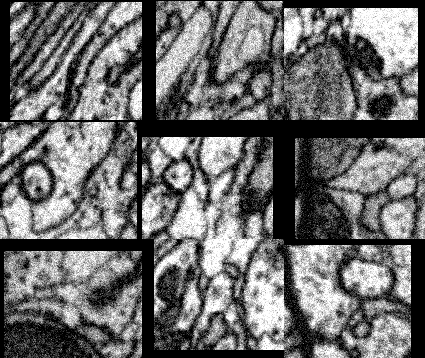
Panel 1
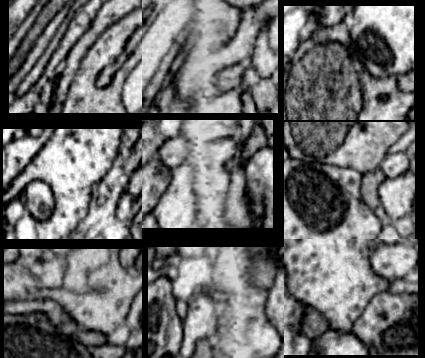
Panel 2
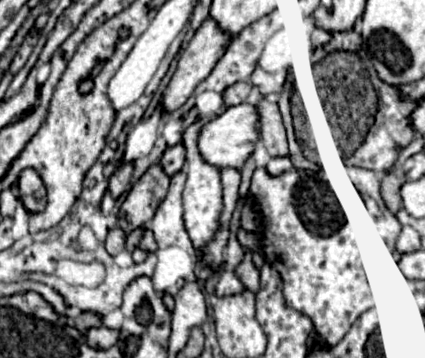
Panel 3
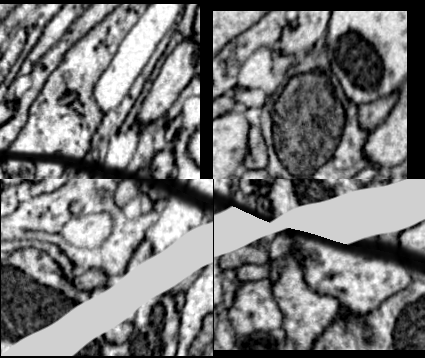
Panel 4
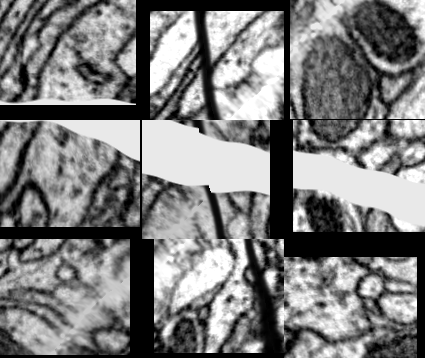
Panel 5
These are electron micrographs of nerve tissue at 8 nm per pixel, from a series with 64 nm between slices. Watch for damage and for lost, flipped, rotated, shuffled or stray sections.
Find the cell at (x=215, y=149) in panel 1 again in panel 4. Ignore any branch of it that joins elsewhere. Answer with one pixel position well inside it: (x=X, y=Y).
(x=220, y=148)

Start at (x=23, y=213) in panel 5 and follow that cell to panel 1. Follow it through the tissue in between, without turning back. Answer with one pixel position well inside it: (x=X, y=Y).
(x=37, y=181)

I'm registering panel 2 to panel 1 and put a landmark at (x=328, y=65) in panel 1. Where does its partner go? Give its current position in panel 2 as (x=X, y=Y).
(x=335, y=56)

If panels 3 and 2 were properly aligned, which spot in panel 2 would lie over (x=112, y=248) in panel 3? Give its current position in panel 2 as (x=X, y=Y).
(x=126, y=261)

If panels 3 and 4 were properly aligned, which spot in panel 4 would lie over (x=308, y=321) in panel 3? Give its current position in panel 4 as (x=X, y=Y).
(x=332, y=303)

